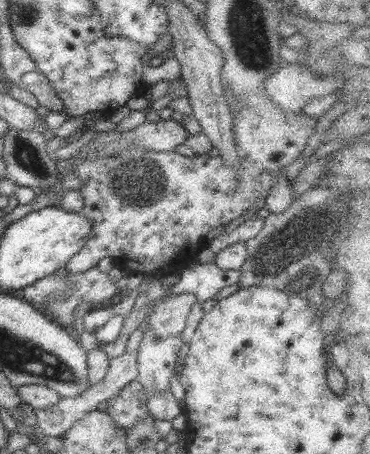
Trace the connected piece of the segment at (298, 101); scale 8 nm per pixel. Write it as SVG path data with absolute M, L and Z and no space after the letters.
M285 63L273 72L265 82L265 95L283 112L301 111L309 102L333 93L341 87L341 81L330 77L313 76L295 63Z

